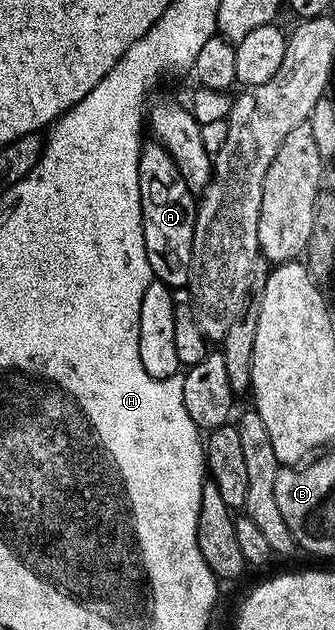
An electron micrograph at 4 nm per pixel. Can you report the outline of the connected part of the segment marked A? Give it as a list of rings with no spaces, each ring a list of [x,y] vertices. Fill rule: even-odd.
[[[148,141],[141,146],[138,181],[140,182],[140,211],[144,215],[146,257],[150,261],[152,274],[167,287],[187,288],[192,278],[197,196],[193,195],[186,185],[178,165],[168,156],[168,150],[156,141]]]

